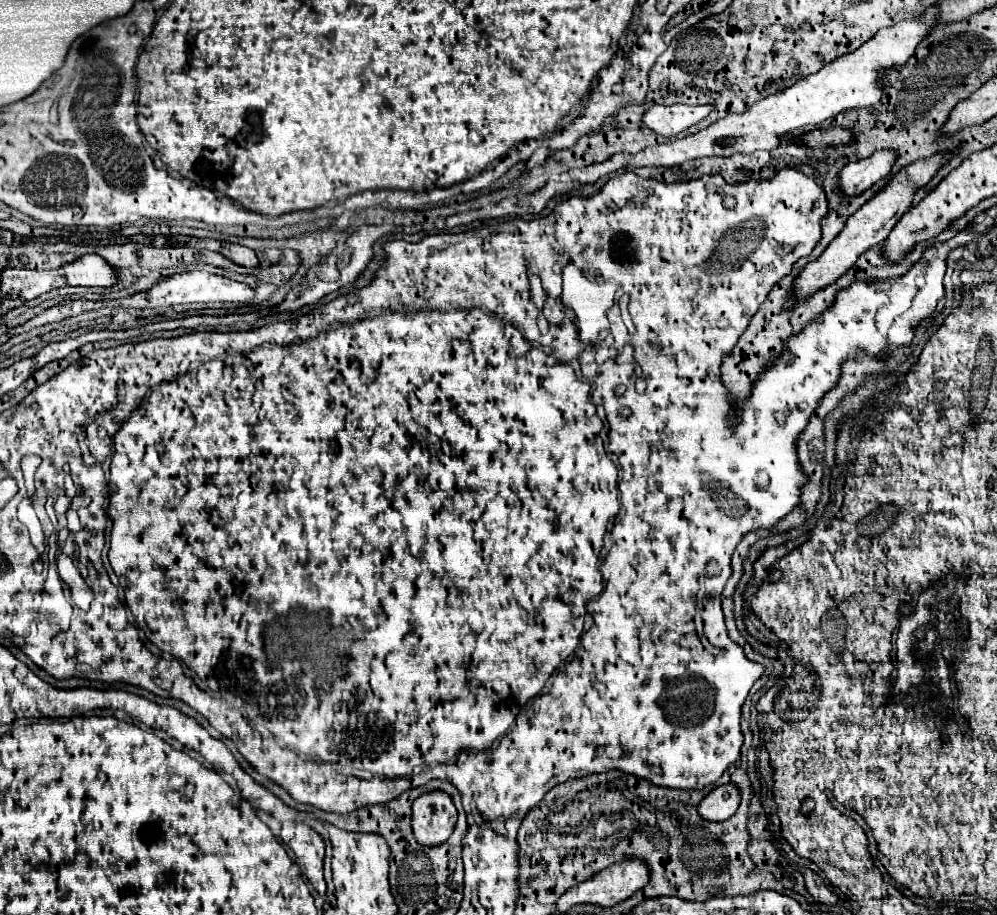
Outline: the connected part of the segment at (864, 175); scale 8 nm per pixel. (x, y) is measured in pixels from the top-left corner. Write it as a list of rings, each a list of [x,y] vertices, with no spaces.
[[[876,151],[872,157],[848,163],[838,175],[838,191],[846,197],[856,197],[870,189],[876,181],[888,175],[892,167],[892,151]]]

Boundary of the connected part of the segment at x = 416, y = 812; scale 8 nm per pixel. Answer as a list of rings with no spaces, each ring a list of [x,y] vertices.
[[[428,791],[412,805],[412,829],[424,847],[444,843],[456,825],[456,807],[448,793]]]

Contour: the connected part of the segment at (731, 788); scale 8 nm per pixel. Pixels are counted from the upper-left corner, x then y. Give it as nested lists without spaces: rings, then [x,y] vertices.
[[[734,783],[720,785],[704,797],[704,801],[698,805],[698,813],[708,821],[726,821],[736,813],[740,797],[742,793]]]

